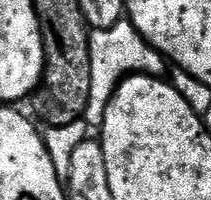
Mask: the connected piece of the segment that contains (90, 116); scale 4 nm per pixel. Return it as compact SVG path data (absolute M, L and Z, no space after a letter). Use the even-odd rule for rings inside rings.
M124 18L114 24L112 28L101 28L91 32L89 46L89 62L91 63L91 93L85 119L74 120L69 126L48 127L45 132L49 158L53 158L53 166L60 177L65 178L71 172L71 163L81 142L89 139L87 123L91 123L95 130L102 129L105 110L119 89L119 83L128 76L157 76L166 77L169 69L168 61L148 42L144 36L132 26L130 19Z

